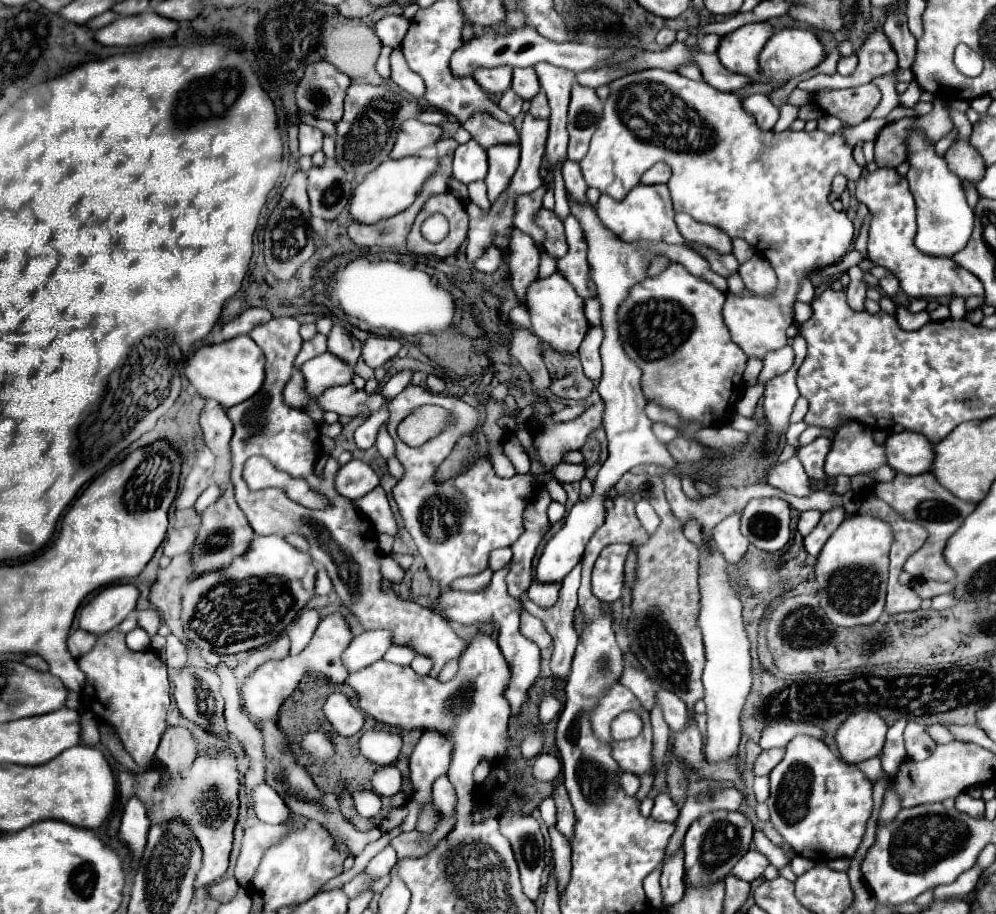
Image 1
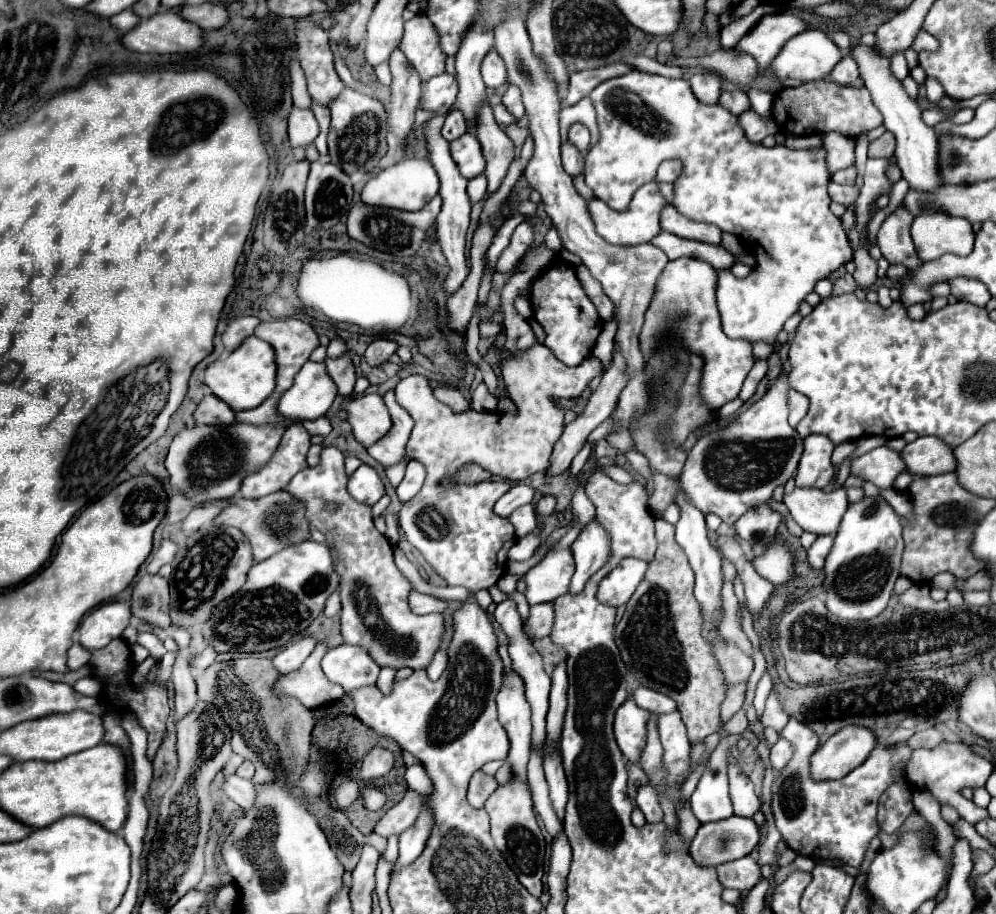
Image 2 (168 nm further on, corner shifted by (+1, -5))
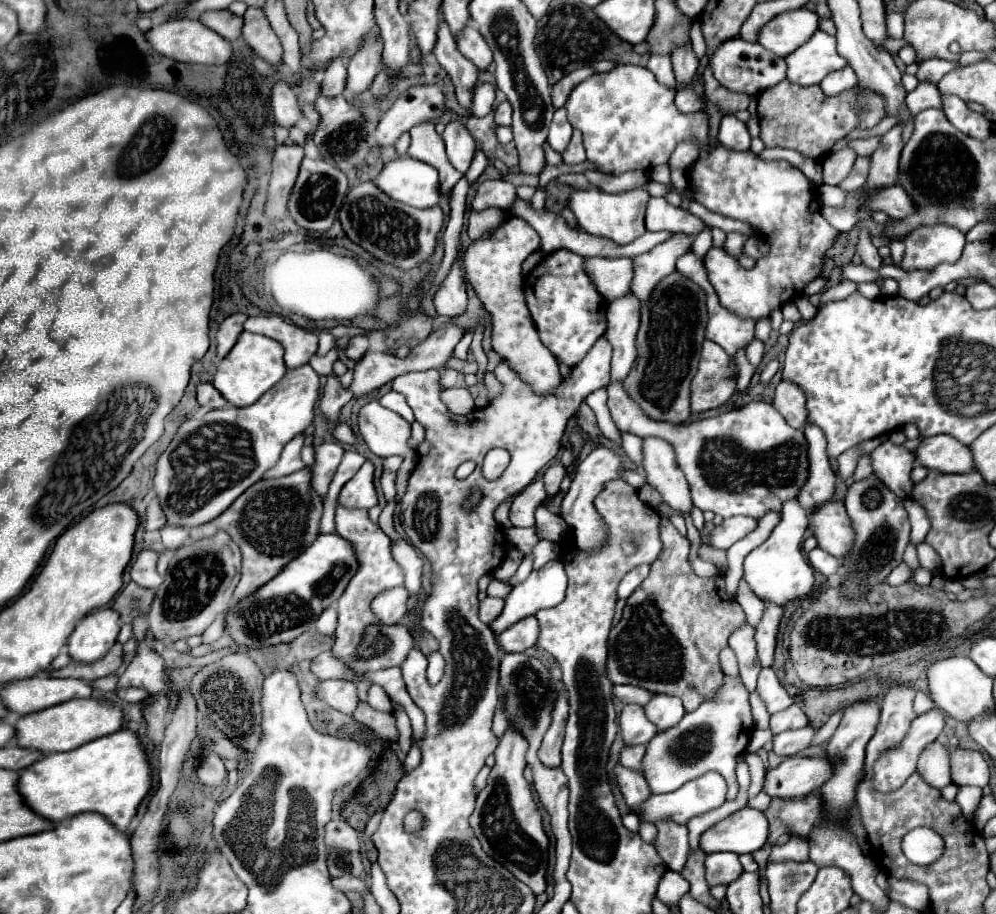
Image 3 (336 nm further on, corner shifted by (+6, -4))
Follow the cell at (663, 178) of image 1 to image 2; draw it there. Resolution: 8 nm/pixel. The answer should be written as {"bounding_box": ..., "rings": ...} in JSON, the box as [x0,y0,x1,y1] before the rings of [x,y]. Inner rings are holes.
{"bounding_box":[656,160,682,182],"rings":[[[666,160],[666,162],[660,164],[656,180],[658,182],[674,182],[680,172],[682,172],[682,162],[678,162],[678,160]]]}

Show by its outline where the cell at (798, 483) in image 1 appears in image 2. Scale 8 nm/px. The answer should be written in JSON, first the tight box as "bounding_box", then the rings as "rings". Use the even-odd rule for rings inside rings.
{"bounding_box":[784,488,848,536],"rings":[[[796,488],[792,494],[784,496],[784,504],[806,532],[816,536],[836,536],[840,520],[848,508],[848,498],[844,488],[832,492]]]}

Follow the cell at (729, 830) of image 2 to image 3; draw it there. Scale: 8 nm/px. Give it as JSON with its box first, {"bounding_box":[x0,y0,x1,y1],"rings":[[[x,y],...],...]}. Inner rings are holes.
{"bounding_box":[699,807,769,853],"rings":[[[745,807],[707,829],[699,839],[699,847],[703,853],[753,853],[767,841],[767,829],[769,823],[765,815],[757,809]]]}

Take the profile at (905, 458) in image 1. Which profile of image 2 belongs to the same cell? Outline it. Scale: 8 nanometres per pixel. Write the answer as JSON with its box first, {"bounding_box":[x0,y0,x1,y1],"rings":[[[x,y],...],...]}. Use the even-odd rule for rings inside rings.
{"bounding_box":[900,436,956,476],"rings":[[[920,436],[918,440],[906,444],[900,454],[910,474],[934,476],[956,470],[952,446],[946,446],[946,442],[942,442],[938,436]]]}

